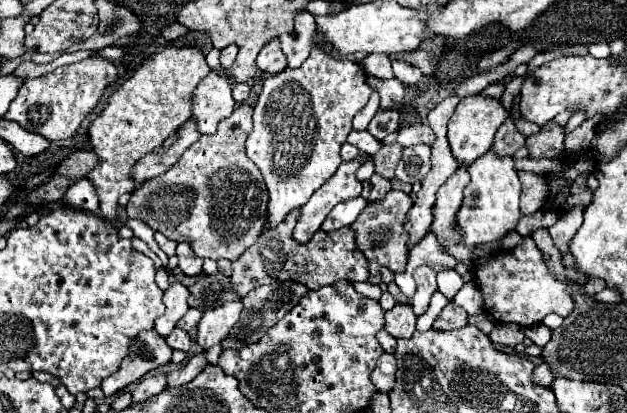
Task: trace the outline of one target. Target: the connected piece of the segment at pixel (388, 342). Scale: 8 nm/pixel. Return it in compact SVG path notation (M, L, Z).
M382 328L382 330L376 334L376 338L378 338L380 346L382 346L386 352L394 352L394 350L396 350L396 338L394 338L394 336L388 336L388 334L386 334L386 328Z

